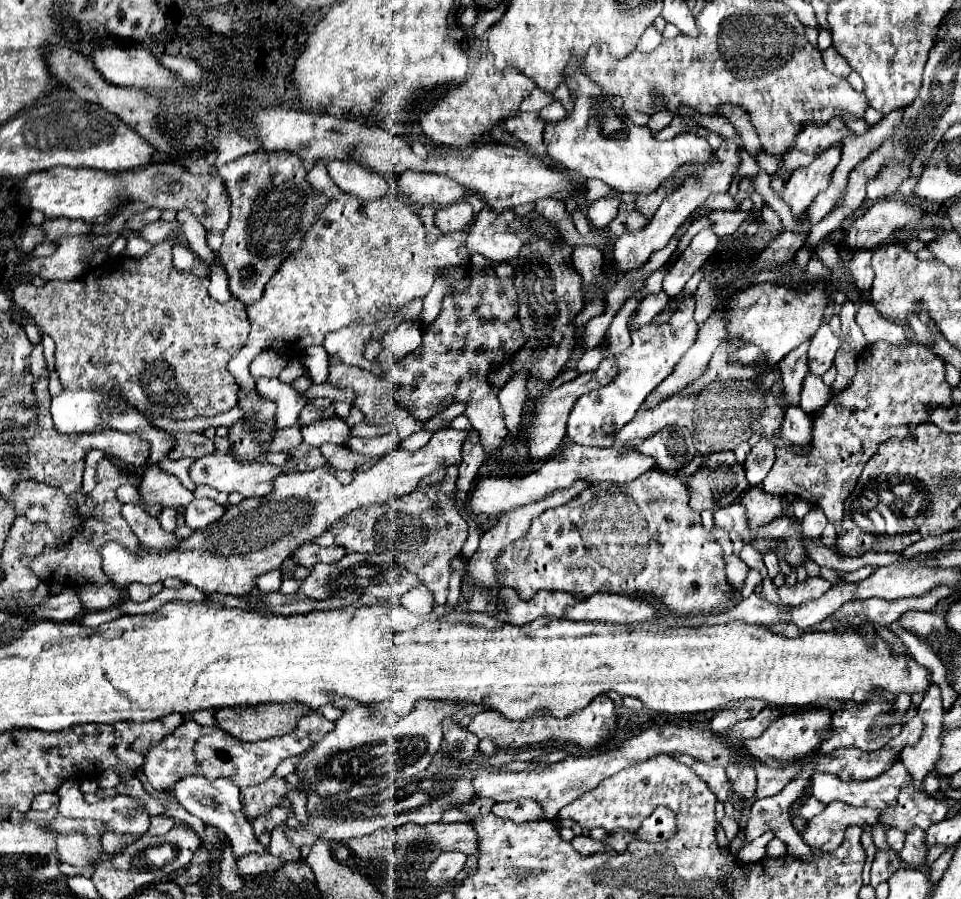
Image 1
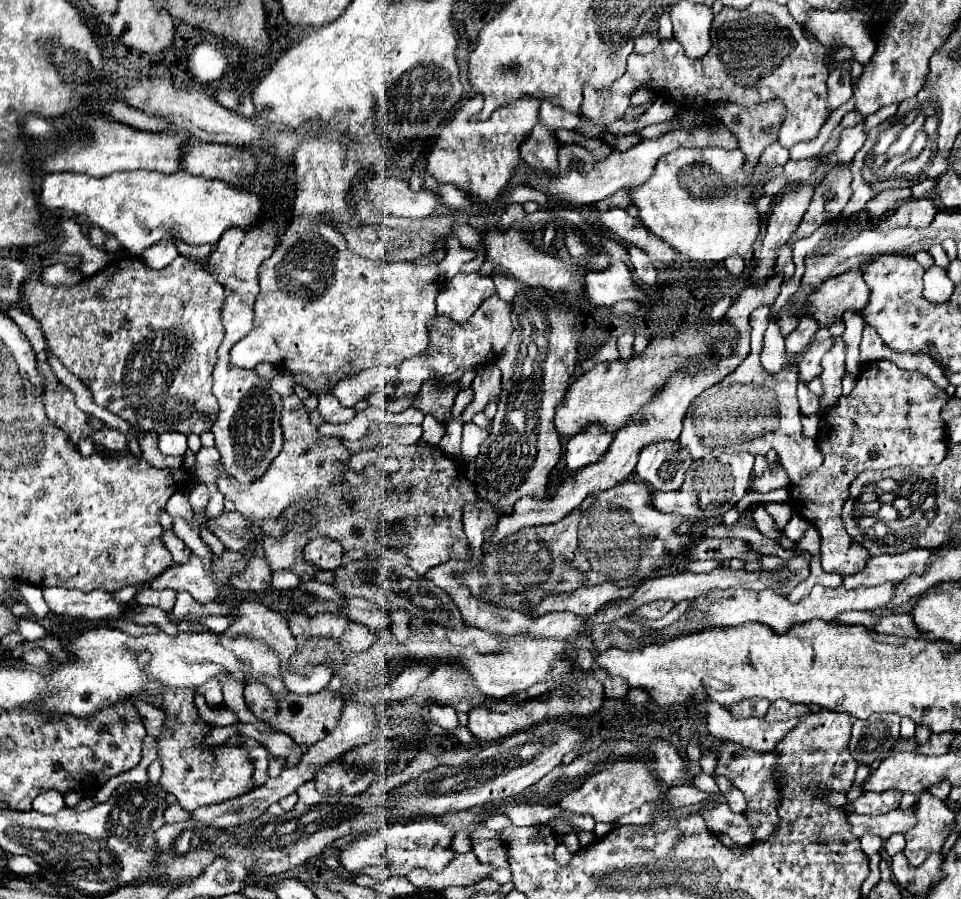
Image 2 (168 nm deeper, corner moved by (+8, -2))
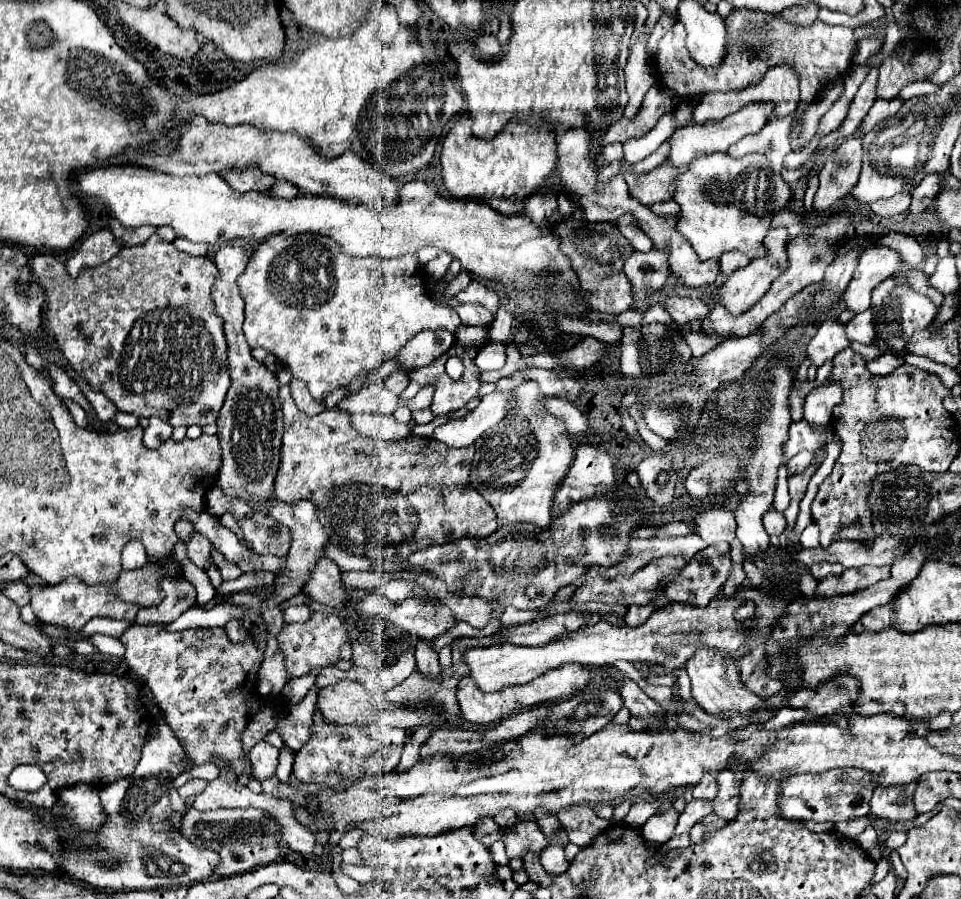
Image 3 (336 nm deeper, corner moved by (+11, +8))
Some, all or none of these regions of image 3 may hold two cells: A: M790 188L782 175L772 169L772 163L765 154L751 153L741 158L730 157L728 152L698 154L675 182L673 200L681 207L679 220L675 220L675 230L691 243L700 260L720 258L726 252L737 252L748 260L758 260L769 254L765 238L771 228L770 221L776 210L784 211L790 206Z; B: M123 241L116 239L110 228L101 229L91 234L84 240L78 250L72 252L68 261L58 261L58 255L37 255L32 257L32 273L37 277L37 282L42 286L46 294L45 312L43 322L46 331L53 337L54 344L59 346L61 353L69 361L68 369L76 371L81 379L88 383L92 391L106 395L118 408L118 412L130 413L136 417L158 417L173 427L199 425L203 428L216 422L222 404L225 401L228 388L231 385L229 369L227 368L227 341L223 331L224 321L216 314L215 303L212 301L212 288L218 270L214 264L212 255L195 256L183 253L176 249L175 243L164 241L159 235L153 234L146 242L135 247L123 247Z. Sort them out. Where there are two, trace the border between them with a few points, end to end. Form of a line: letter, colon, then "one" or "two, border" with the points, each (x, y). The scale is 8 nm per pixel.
A: one
B: two, border (123, 247), (106, 262), (93, 266), (84, 266), (74, 277), (65, 269), (64, 261)

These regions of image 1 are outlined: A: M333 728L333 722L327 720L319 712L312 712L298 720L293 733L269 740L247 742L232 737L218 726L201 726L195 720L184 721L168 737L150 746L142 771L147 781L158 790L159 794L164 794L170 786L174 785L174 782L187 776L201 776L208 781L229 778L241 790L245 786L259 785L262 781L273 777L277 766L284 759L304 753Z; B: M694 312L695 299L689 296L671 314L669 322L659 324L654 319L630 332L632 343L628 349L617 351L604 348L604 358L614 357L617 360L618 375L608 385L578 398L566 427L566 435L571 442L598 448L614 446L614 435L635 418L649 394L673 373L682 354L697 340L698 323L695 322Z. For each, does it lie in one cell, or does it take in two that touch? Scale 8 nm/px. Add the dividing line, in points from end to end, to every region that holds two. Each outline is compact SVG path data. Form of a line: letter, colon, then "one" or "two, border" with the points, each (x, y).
A: one
B: one

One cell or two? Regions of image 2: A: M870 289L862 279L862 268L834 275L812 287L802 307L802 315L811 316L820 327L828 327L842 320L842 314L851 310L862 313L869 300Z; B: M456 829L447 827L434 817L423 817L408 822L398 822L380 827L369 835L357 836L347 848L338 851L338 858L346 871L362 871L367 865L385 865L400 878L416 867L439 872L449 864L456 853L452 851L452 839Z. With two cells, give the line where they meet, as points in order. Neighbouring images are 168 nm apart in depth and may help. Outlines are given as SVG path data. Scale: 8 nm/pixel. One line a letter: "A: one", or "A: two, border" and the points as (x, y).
A: one
B: one

